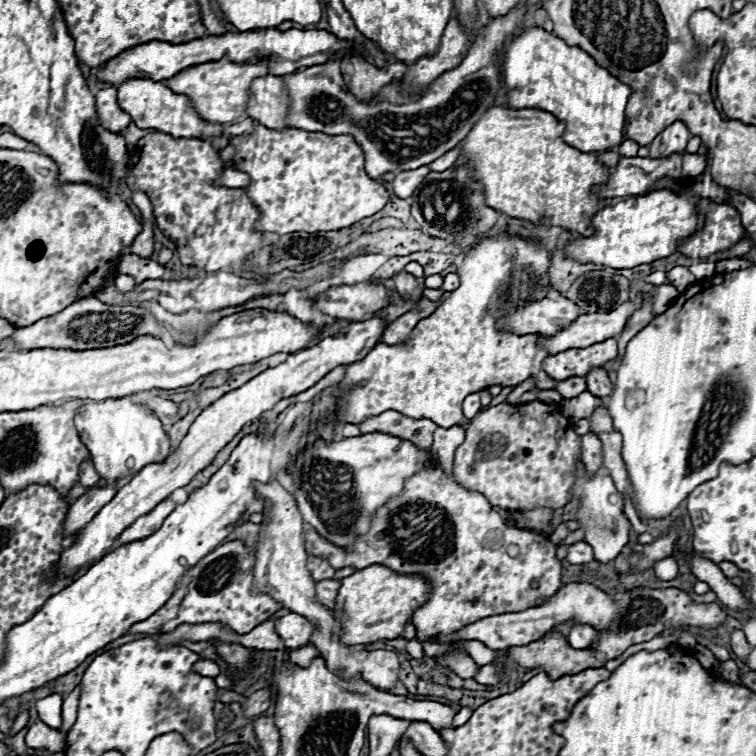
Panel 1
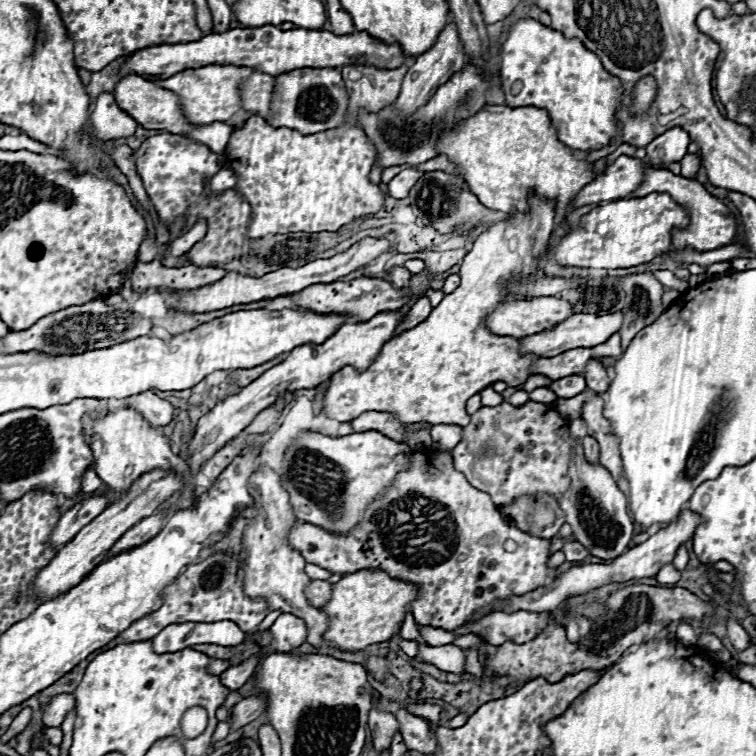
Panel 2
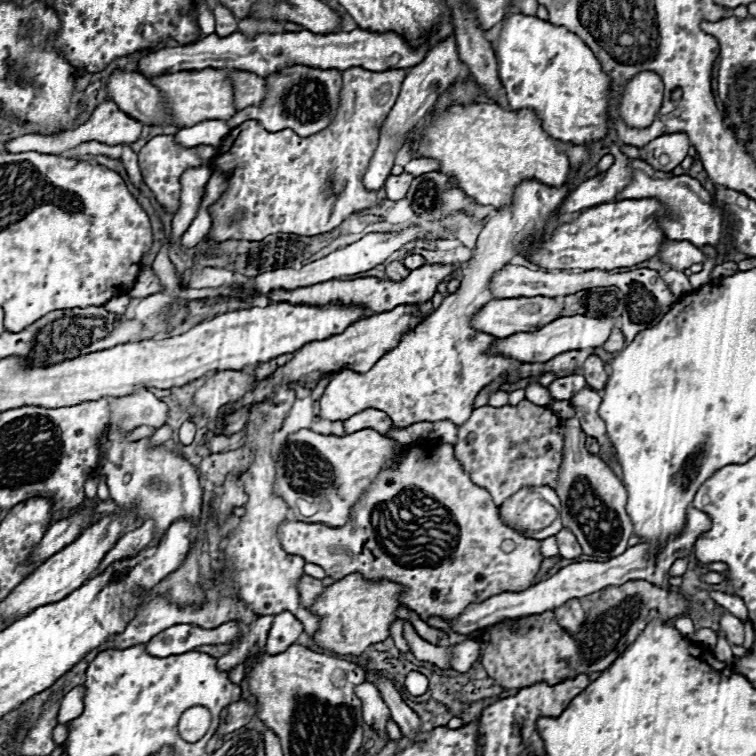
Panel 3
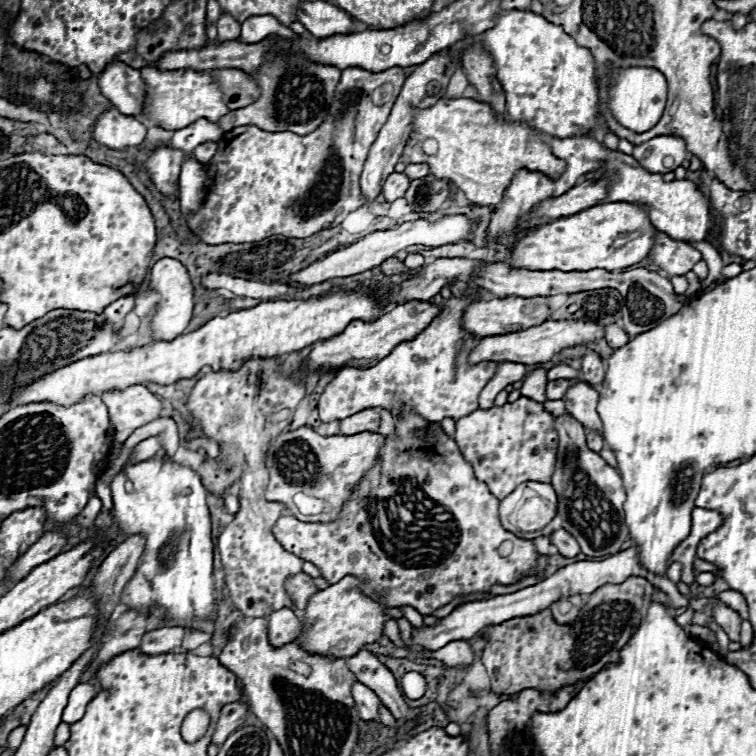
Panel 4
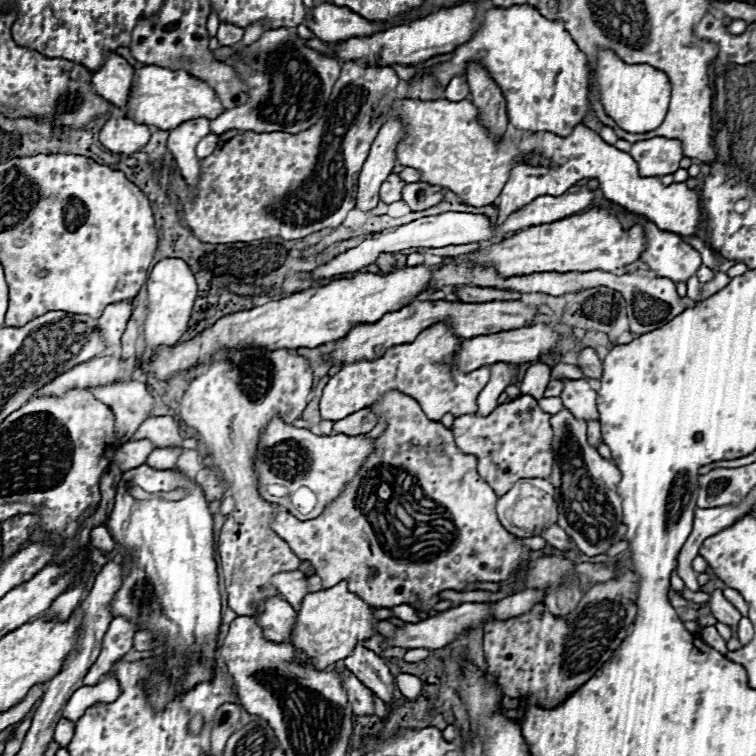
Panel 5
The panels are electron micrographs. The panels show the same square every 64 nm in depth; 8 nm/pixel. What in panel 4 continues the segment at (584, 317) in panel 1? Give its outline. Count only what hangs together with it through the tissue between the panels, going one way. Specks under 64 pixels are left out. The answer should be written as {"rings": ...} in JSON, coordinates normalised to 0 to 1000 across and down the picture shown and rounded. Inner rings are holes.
{"rings":[[[722,423],[720,429],[675,439],[675,442],[661,442],[661,444],[643,444],[630,452],[630,460],[622,466],[619,479],[632,481],[632,479],[683,479],[683,481],[717,481],[730,476],[733,468],[738,468],[743,460],[762,458],[762,455],[778,455],[783,450],[799,447],[799,434],[791,429],[770,426],[770,423]]]}

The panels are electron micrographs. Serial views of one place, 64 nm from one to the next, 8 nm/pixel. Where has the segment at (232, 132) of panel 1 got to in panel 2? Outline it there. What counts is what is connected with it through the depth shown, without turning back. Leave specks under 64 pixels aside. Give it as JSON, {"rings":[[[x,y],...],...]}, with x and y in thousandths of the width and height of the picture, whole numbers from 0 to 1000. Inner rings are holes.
{"rings":[[[172,98],[172,101],[164,101],[159,108],[153,108],[153,114],[151,114],[151,130],[153,130],[153,138],[167,151],[172,151],[188,169],[222,172],[225,177],[246,177],[254,169],[259,169],[257,164],[251,164],[251,161],[243,159],[243,153],[238,148],[235,127],[230,127],[225,119],[212,116],[206,108],[190,106],[188,101]]]}

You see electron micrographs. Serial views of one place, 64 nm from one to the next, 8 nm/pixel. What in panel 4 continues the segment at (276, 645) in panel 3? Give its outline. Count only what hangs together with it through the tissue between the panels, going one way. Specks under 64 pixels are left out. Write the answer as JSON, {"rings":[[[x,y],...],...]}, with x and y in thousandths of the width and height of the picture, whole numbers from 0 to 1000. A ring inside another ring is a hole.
{"rings":[[[384,804],[360,807],[349,820],[354,823],[354,847],[365,857],[389,849],[397,839],[397,817]]]}

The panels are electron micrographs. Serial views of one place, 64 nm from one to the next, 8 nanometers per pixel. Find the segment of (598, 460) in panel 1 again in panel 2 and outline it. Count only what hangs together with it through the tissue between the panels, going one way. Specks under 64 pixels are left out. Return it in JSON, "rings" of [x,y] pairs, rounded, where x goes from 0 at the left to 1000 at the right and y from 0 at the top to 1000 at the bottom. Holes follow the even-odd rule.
{"rings":[[[775,577],[770,582],[770,590],[772,590],[772,601],[780,611],[788,611],[791,608],[791,585],[783,579],[783,577]]]}

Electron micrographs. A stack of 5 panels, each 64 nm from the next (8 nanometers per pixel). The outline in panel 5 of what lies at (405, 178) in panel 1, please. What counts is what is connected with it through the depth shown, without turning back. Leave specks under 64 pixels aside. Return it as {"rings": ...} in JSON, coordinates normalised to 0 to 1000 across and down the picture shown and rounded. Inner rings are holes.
{"rings":[[[516,230],[516,233],[508,238],[505,249],[503,249],[503,265],[511,267],[511,270],[519,270],[519,267],[529,265],[529,254],[532,254],[534,243],[537,243],[537,241],[532,241],[524,230]]]}

